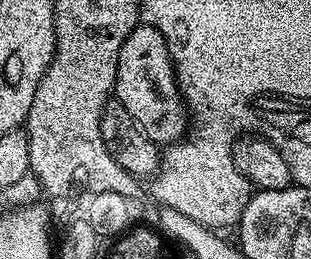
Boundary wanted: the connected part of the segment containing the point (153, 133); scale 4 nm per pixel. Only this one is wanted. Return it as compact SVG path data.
M138 25L130 33L130 37L126 37L118 53L114 97L119 103L126 105L126 113L134 117L136 126L151 143L171 145L185 134L186 104L176 82L176 68L172 66L168 46L158 29Z

